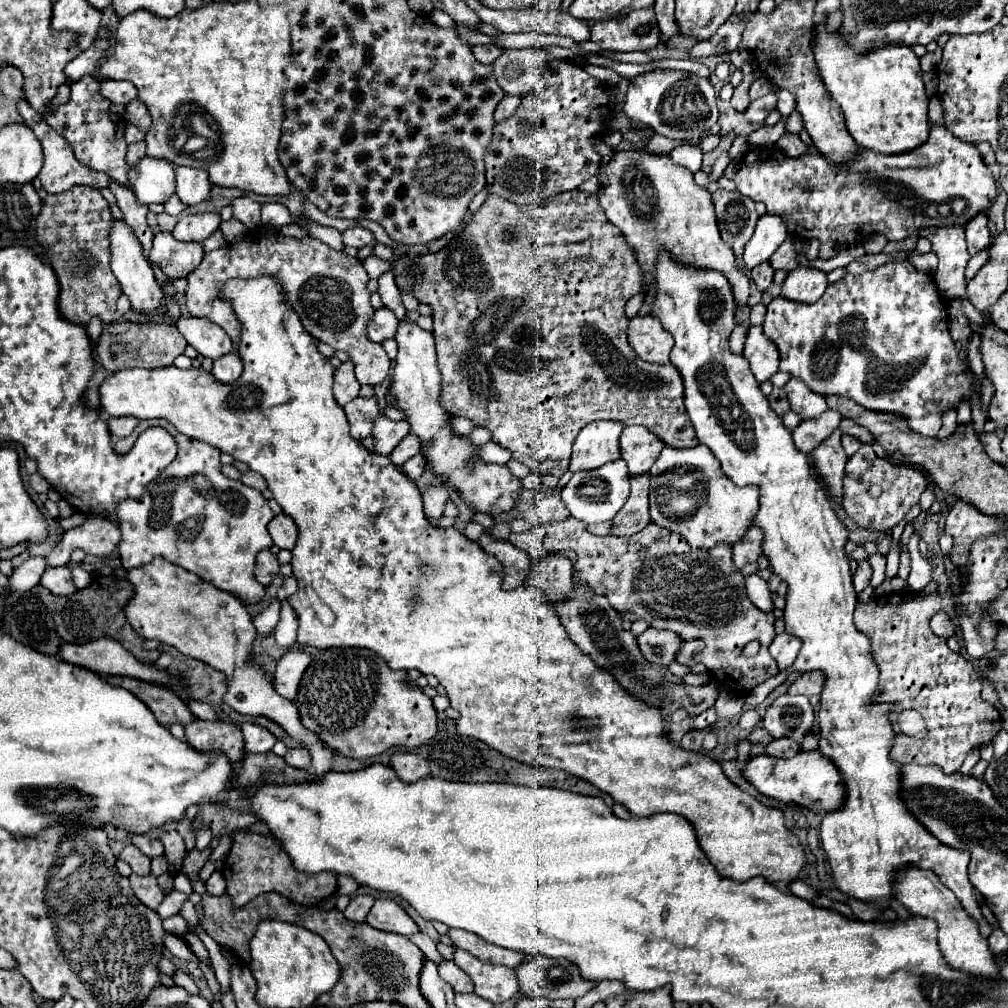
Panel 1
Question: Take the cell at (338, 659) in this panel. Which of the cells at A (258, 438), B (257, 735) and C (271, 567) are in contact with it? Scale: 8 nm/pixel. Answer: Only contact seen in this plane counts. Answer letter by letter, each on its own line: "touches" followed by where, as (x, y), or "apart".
A: touches (367, 649)
B: apart
C: apart

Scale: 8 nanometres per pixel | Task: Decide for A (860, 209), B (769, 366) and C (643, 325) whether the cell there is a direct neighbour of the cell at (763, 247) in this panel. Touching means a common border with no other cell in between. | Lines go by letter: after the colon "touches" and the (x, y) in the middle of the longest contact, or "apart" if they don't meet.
A: touches (782, 218)
B: apart
C: apart

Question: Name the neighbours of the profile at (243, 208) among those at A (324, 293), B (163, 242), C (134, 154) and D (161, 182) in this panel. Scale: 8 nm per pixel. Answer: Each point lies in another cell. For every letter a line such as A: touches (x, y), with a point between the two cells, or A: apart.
A: touches (253, 228)
B: apart
C: apart
D: apart

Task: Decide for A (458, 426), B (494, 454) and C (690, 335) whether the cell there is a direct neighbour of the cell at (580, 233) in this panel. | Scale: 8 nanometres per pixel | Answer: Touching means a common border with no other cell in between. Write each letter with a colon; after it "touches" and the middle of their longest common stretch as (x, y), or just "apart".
A: touches (466, 418)
B: touches (504, 447)
C: touches (684, 401)

